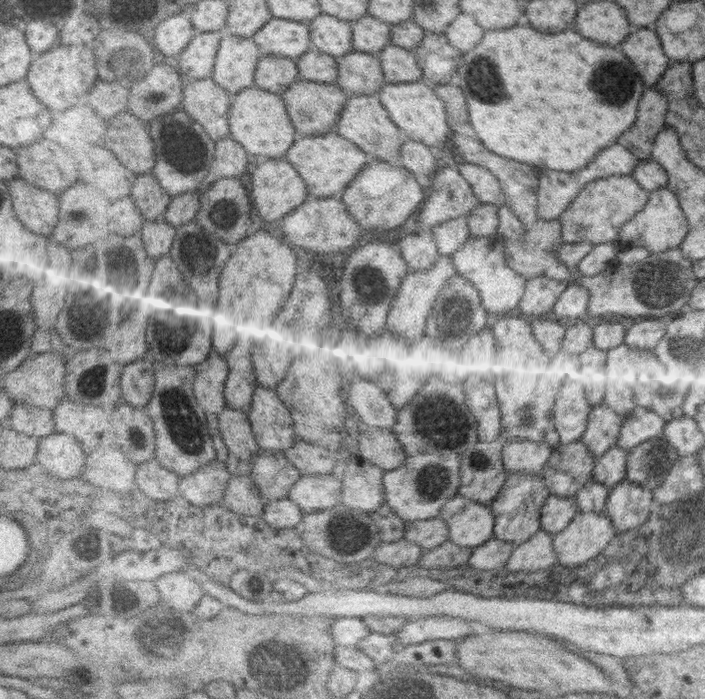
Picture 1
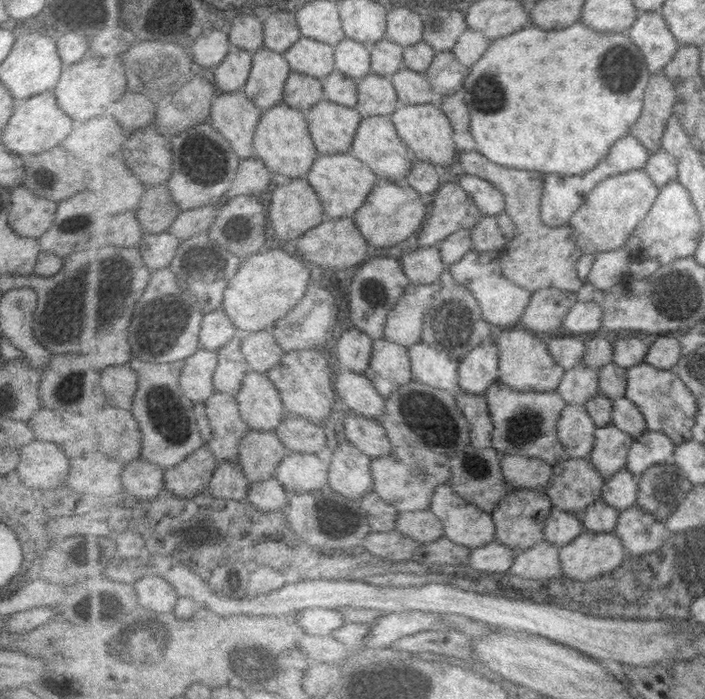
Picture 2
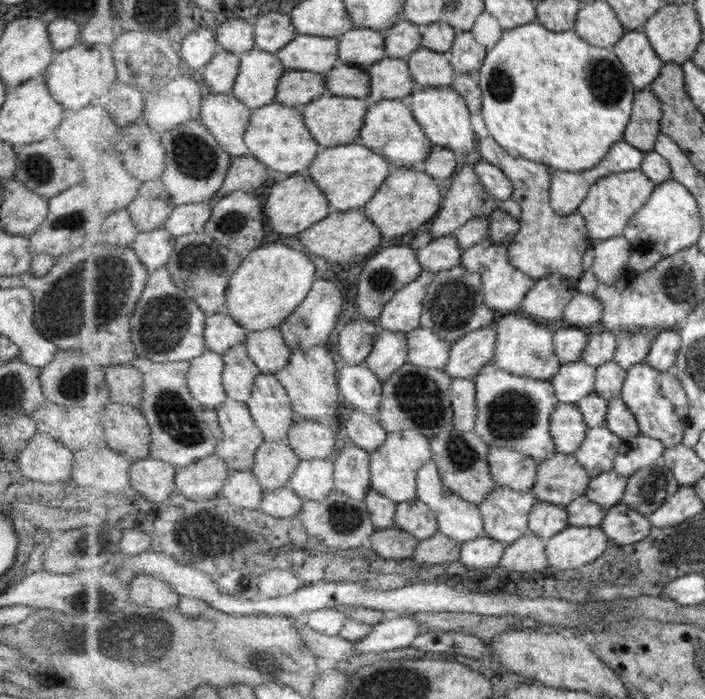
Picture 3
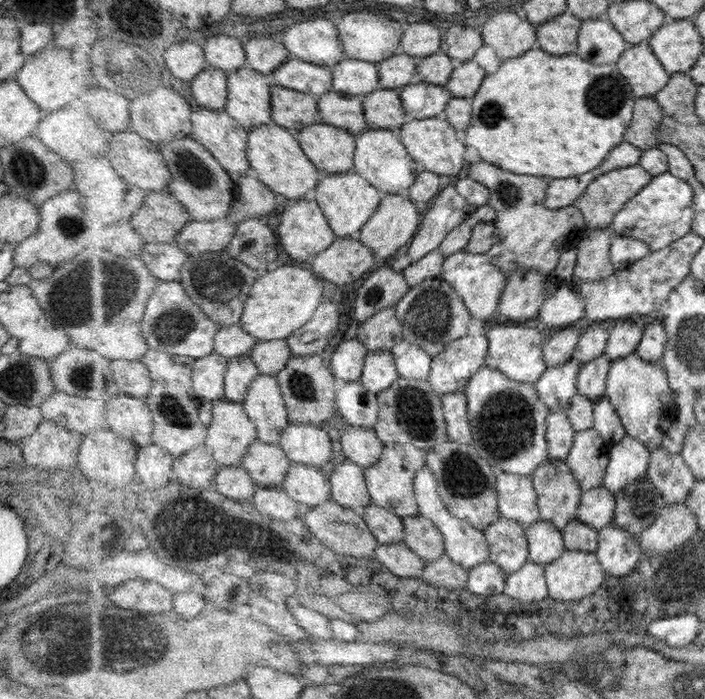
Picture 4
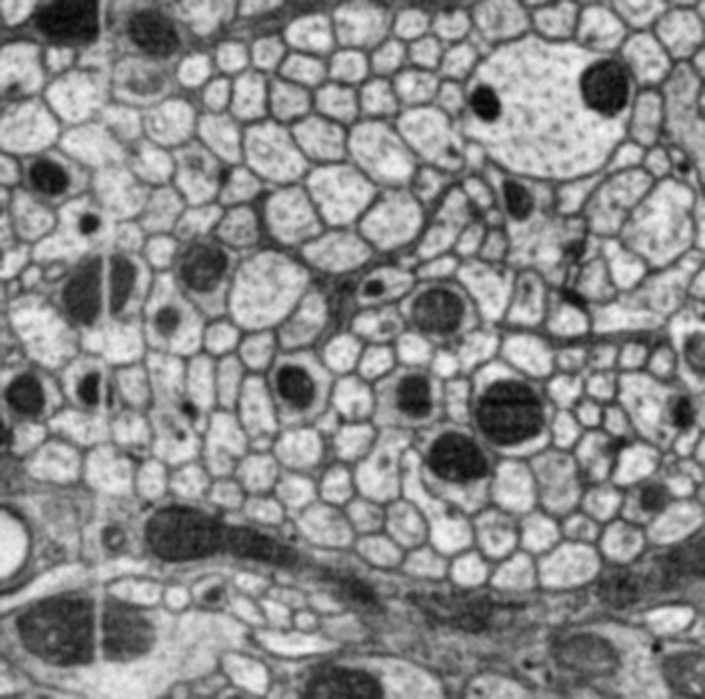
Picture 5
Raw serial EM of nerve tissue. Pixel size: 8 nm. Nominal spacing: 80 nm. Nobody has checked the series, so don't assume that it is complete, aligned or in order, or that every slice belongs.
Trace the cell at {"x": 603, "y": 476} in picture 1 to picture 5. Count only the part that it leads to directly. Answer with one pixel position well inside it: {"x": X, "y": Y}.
{"x": 604, "y": 502}

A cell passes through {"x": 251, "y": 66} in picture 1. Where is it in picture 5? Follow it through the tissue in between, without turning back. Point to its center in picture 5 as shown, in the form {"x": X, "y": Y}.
{"x": 250, "y": 102}

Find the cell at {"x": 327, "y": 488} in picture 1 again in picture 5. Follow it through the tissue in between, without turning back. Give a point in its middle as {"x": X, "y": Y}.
{"x": 296, "y": 490}

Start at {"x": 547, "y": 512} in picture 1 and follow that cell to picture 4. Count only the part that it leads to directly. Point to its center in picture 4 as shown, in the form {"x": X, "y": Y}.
{"x": 545, "y": 543}

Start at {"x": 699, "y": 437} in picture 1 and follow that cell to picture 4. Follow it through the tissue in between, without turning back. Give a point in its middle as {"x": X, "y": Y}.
{"x": 672, "y": 476}

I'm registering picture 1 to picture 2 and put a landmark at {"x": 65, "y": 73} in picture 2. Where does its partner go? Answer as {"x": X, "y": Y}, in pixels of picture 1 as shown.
{"x": 34, "y": 65}

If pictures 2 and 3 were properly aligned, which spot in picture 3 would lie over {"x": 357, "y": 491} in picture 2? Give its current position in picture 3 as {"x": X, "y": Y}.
{"x": 360, "y": 487}

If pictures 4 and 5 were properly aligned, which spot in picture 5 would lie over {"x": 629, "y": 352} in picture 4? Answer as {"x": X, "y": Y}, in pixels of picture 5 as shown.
{"x": 638, "y": 364}

